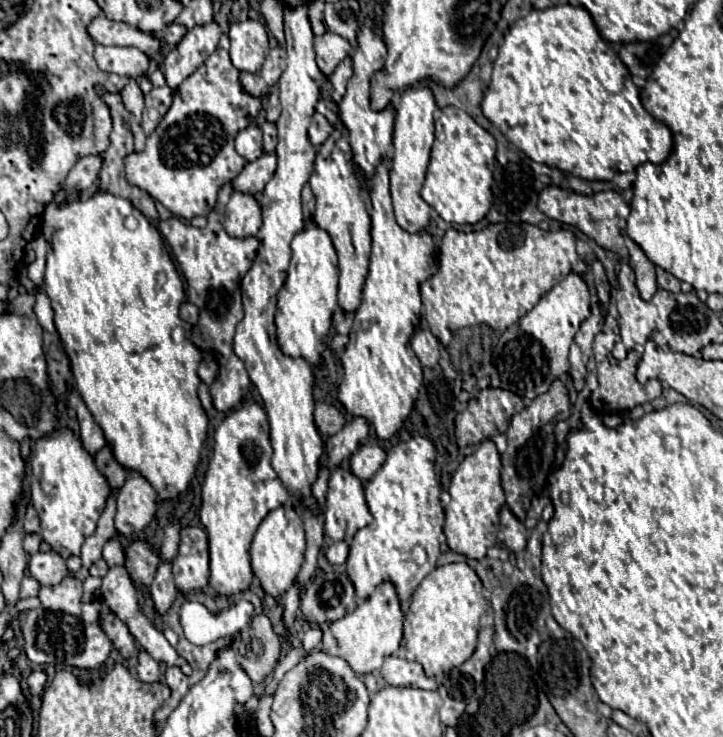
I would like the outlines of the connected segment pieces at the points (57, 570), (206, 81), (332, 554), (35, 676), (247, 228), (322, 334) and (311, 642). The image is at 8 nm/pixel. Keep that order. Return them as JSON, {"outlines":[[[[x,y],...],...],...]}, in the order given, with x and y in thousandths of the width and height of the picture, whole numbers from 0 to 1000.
{"outlines":[[[[66,748],[66,750],[50,750],[47,756],[41,756],[39,777],[55,794],[80,794],[94,777],[94,772],[89,758],[80,756],[80,750]]],[[[307,47],[307,50],[304,50],[304,58],[302,58],[302,64],[299,64],[299,69],[285,80],[285,85],[282,85],[277,94],[271,94],[271,96],[268,96],[268,99],[266,99],[266,102],[263,102],[263,104],[241,123],[241,140],[238,140],[238,145],[232,148],[230,159],[219,167],[219,172],[213,175],[213,180],[202,189],[202,202],[199,202],[196,208],[183,208],[183,210],[174,213],[174,218],[172,218],[172,224],[174,224],[174,243],[177,243],[183,251],[188,251],[188,254],[205,259],[213,270],[219,270],[219,273],[221,273],[235,289],[241,289],[243,294],[252,294],[252,297],[263,300],[266,294],[288,292],[288,289],[293,286],[296,275],[299,275],[302,256],[304,256],[313,246],[321,246],[321,243],[335,232],[335,227],[337,227],[337,221],[340,221],[340,216],[332,213],[332,210],[326,208],[326,202],[324,202],[324,189],[326,189],[329,178],[340,175],[346,167],[351,167],[351,161],[357,159],[360,148],[362,148],[360,134],[357,134],[357,132],[349,132],[346,126],[340,126],[340,123],[335,121],[335,115],[332,115],[332,96],[321,88],[321,83],[318,83],[318,77],[315,77],[315,50]]],[[[467,734],[467,737],[456,737],[456,742],[451,745],[451,758],[462,767],[470,767],[470,764],[479,764],[481,758],[481,750],[484,750],[484,739],[479,734]]],[[[47,910],[39,919],[39,935],[44,943],[55,943],[61,938],[61,929],[64,929],[64,913],[61,910]]],[[[324,259],[313,278],[310,308],[321,322],[354,319],[362,308],[362,284],[357,273],[335,259]]],[[[423,300],[420,311],[409,316],[404,324],[404,354],[398,365],[398,376],[393,384],[393,392],[385,398],[385,422],[382,422],[382,455],[387,474],[401,484],[420,484],[432,493],[434,506],[451,512],[454,503],[440,495],[443,479],[448,474],[448,460],[459,444],[459,425],[465,419],[465,398],[467,398],[467,351],[465,341],[459,335],[459,324],[454,313],[437,305],[437,300]]],[[[432,848],[426,856],[423,856],[423,862],[420,862],[420,883],[423,886],[429,886],[429,883],[434,883],[437,878],[443,878],[445,875],[445,862],[448,862],[448,856],[440,851],[440,848]]]]}

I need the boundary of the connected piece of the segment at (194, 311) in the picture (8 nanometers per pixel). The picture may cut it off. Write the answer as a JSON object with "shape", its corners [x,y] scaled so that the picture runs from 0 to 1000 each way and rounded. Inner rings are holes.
{"shape":[[[252,411],[252,417],[249,417],[249,430],[252,430],[252,436],[257,436],[260,441],[271,441],[271,436],[274,436],[274,417],[266,414],[266,411]]]}

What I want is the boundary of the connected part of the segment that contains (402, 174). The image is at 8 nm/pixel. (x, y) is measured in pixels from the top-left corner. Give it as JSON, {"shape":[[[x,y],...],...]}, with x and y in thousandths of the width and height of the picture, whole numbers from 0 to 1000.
{"shape":[[[567,118],[556,126],[548,164],[545,164],[545,210],[539,229],[539,262],[545,275],[548,300],[556,311],[567,316],[578,316],[592,308],[595,300],[595,278],[581,267],[581,256],[586,248],[586,237],[592,229],[595,202],[600,194],[600,151],[603,137],[595,118]]]}

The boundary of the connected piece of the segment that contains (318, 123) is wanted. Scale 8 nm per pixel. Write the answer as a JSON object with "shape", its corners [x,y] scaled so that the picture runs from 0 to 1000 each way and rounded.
{"shape":[[[437,152],[434,159],[432,159],[432,170],[426,172],[429,194],[432,194],[434,199],[443,199],[443,197],[456,186],[459,178],[462,178],[462,172],[454,167],[454,161],[451,161],[448,156]]]}

